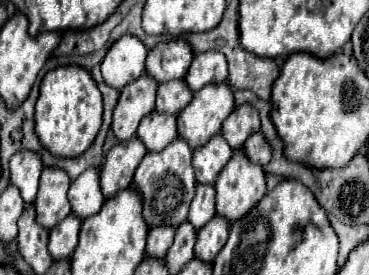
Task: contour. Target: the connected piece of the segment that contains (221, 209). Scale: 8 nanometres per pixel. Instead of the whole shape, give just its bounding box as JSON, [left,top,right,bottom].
[214,152,266,222]

